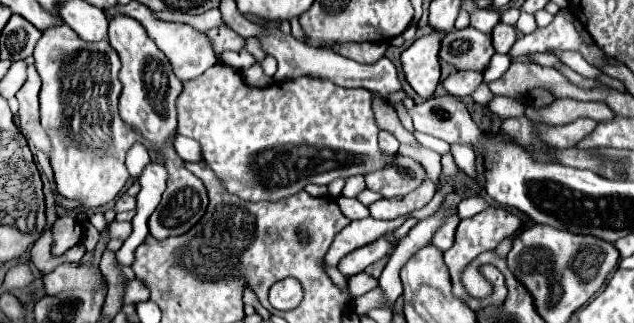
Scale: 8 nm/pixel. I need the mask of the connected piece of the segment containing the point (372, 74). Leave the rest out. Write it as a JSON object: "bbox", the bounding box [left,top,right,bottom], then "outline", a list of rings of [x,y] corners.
{"bbox":[261,26,401,98],"outline":[[[273,26],[267,28],[267,36],[261,38],[261,44],[263,44],[265,52],[275,56],[277,62],[279,62],[279,68],[277,68],[277,74],[275,74],[277,82],[287,82],[287,80],[301,78],[301,76],[329,78],[331,82],[337,82],[343,88],[369,88],[369,90],[379,92],[385,98],[391,92],[401,88],[399,78],[397,78],[397,70],[395,70],[393,62],[385,56],[381,60],[377,60],[375,64],[359,64],[355,60],[349,60],[349,58],[335,54],[333,50],[321,50],[321,48],[313,48],[309,44],[303,44],[303,42],[295,40],[291,34],[283,36],[279,32],[279,28],[273,28]]]}

